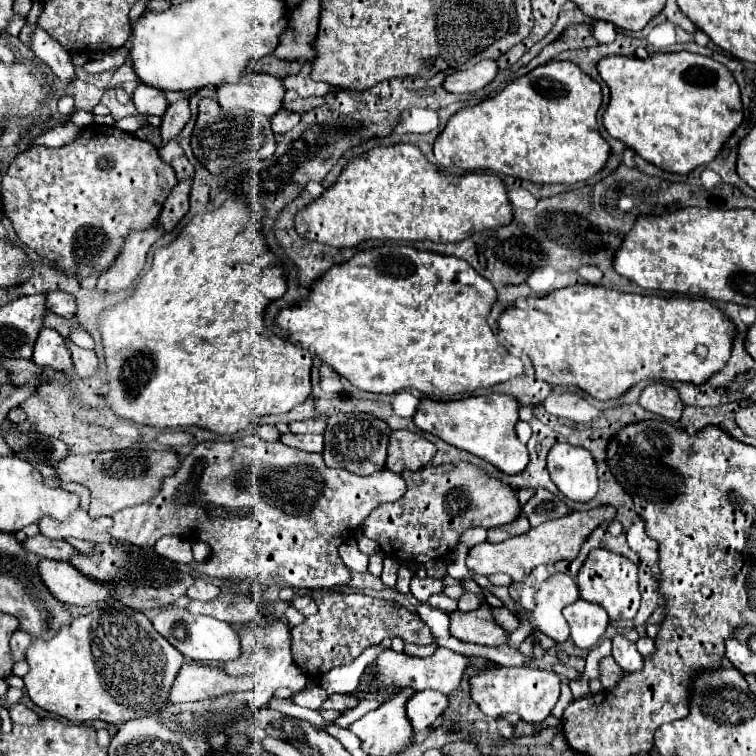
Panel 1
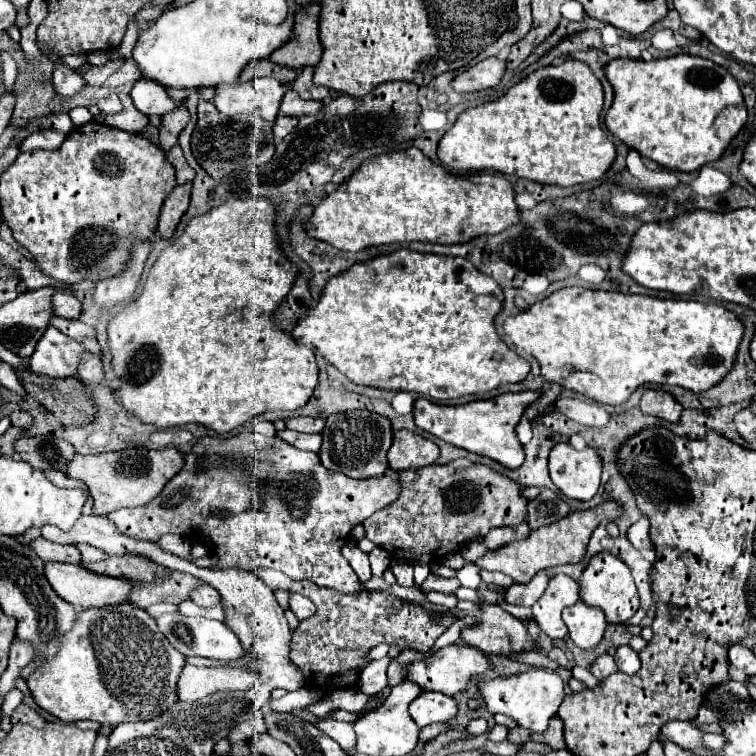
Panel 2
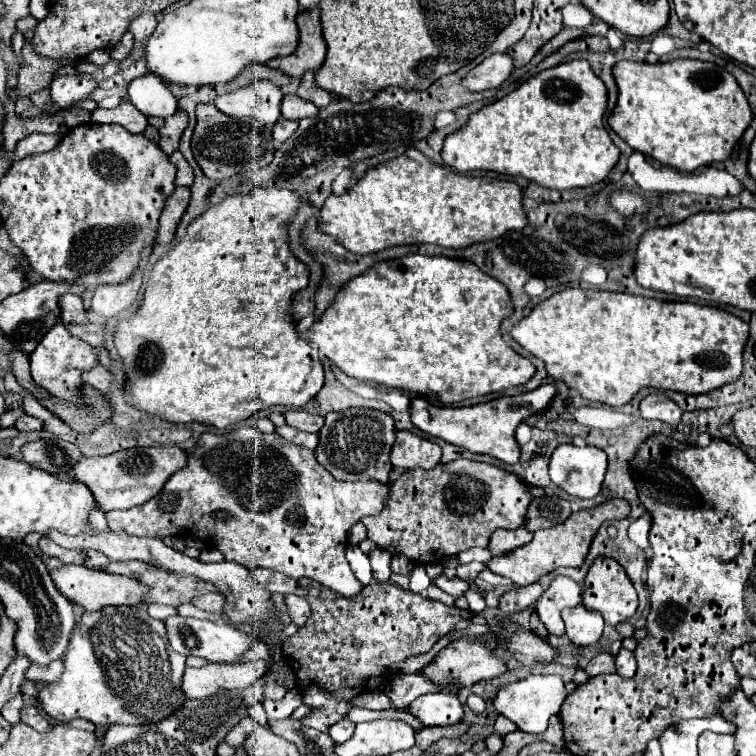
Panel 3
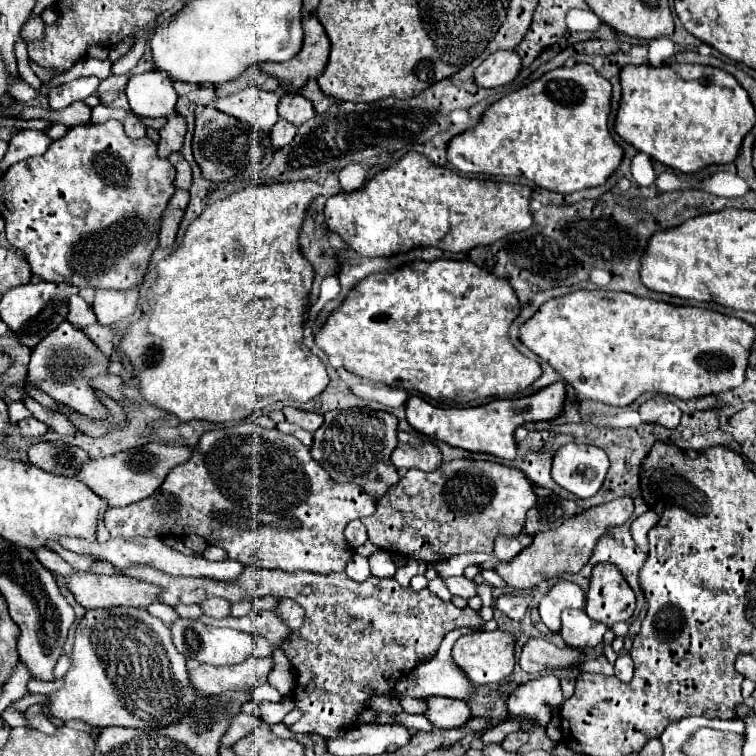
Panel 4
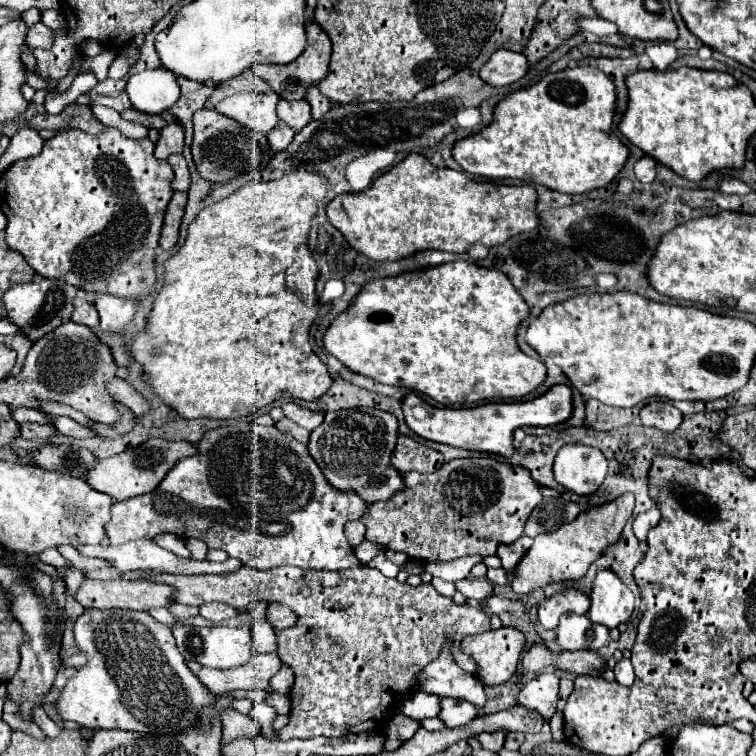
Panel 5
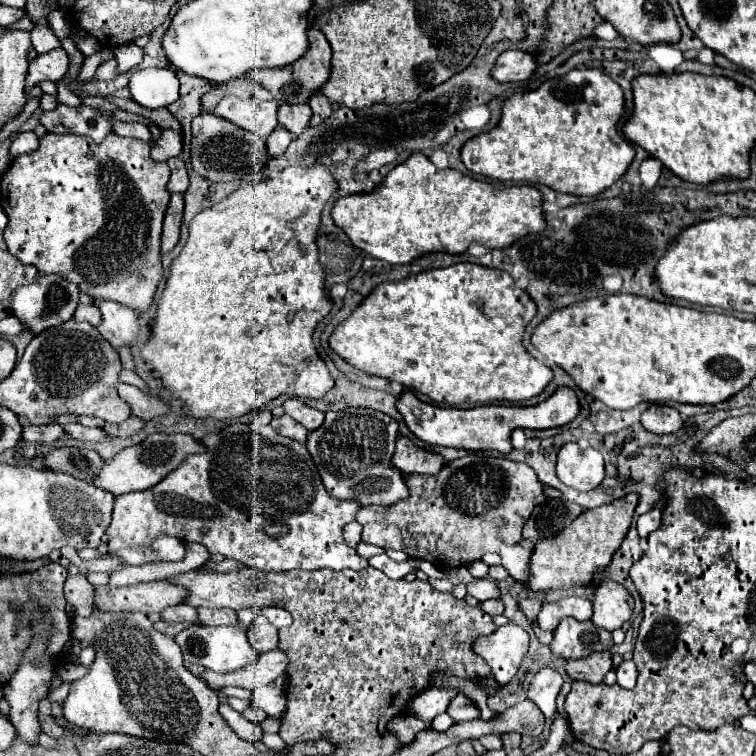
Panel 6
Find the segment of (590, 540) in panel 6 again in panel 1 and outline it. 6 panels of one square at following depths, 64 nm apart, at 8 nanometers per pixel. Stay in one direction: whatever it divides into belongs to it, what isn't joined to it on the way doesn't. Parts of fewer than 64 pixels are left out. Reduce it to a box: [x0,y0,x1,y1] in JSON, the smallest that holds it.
[466,504,616,580]

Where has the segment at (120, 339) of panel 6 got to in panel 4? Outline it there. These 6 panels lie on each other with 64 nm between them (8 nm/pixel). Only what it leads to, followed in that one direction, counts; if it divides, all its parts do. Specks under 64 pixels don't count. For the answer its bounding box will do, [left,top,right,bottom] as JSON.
[92,288,138,326]

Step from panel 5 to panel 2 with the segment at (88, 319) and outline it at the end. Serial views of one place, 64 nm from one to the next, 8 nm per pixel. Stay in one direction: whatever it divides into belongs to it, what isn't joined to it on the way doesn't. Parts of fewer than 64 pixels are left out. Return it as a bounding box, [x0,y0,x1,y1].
[54,292,80,320]

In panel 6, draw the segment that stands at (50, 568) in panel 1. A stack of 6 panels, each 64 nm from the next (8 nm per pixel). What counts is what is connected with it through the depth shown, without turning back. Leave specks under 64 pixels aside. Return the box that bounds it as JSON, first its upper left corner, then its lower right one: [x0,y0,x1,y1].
[96,582,188,612]

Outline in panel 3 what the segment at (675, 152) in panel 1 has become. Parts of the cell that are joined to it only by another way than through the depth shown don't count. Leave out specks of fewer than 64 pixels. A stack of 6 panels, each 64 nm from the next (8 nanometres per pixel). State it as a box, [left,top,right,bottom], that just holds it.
[608,60,752,172]

